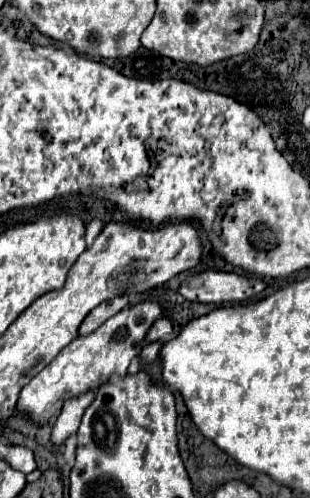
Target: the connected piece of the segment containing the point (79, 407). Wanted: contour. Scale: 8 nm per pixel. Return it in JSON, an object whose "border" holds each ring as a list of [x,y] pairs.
{"border":[[[89,393],[89,395],[81,395],[81,399],[71,399],[69,403],[65,403],[65,407],[51,431],[51,443],[55,449],[61,447],[67,437],[77,433],[81,417],[83,417],[85,409],[93,403],[93,397],[95,397],[95,393]]]}

